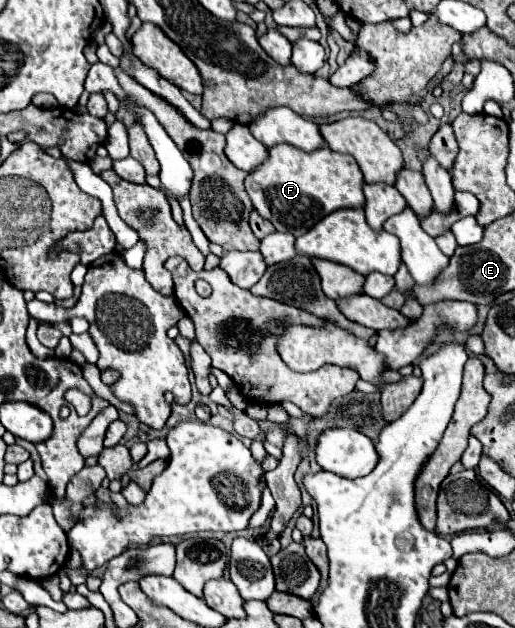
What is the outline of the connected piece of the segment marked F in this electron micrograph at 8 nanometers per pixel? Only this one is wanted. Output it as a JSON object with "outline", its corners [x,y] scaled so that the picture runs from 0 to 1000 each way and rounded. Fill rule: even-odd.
{"outline":[[[538,229],[518,239],[522,248],[476,283],[476,299],[495,334],[522,350],[534,366],[565,369],[577,379],[647,334],[705,328],[701,271],[678,245],[647,242],[635,232],[592,242],[565,229]]]}

